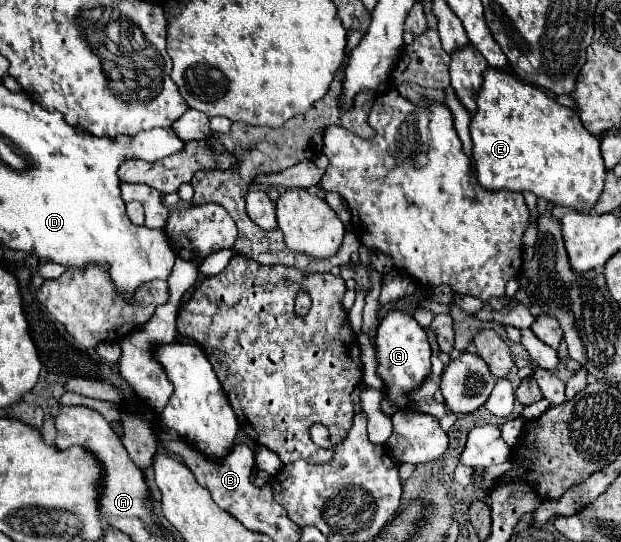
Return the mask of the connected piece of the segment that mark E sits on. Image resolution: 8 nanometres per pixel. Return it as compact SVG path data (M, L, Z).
M495 68L485 70L485 82L477 96L477 114L471 118L471 138L477 180L487 190L527 190L553 206L567 206L581 212L593 210L603 192L605 162L599 150L599 138L583 128L575 110L557 104L541 88L525 84L511 74Z

